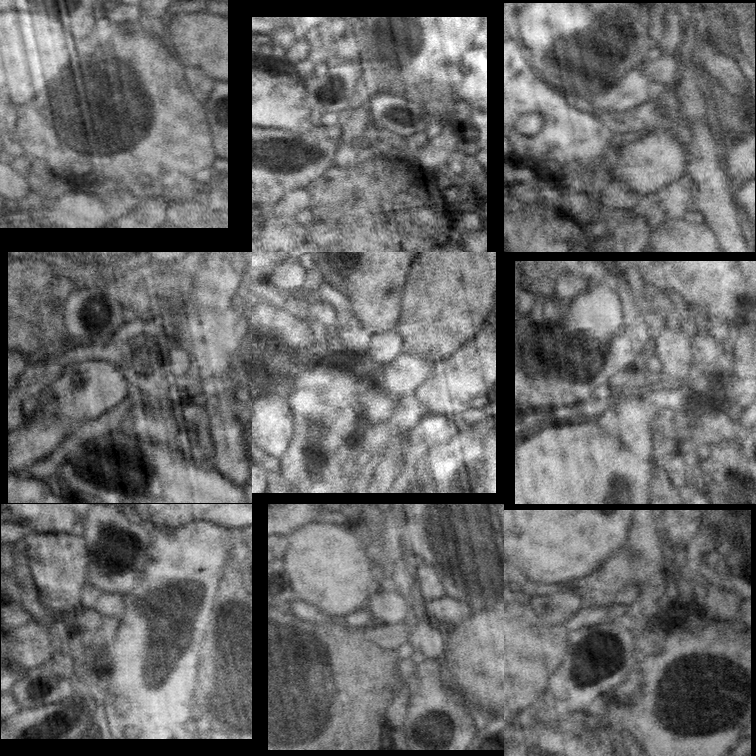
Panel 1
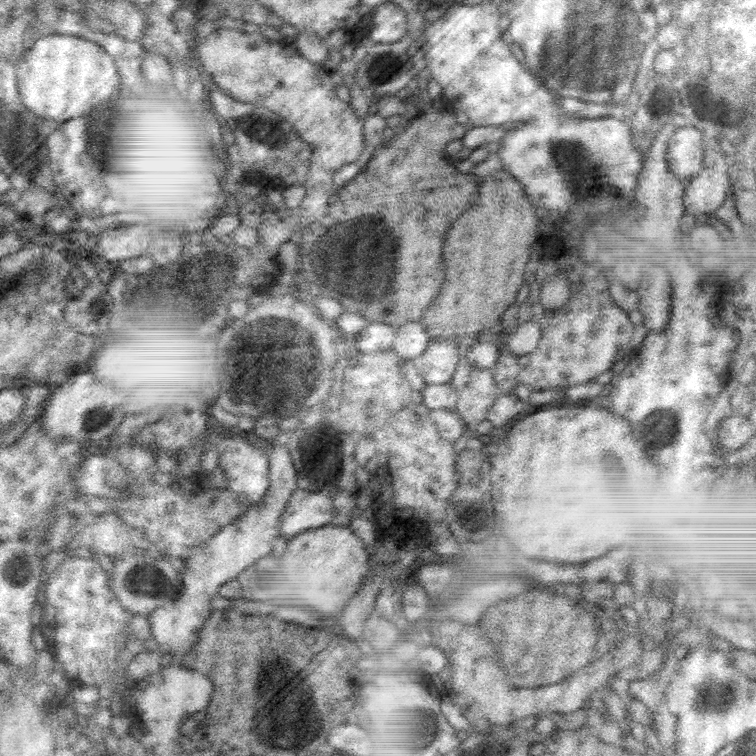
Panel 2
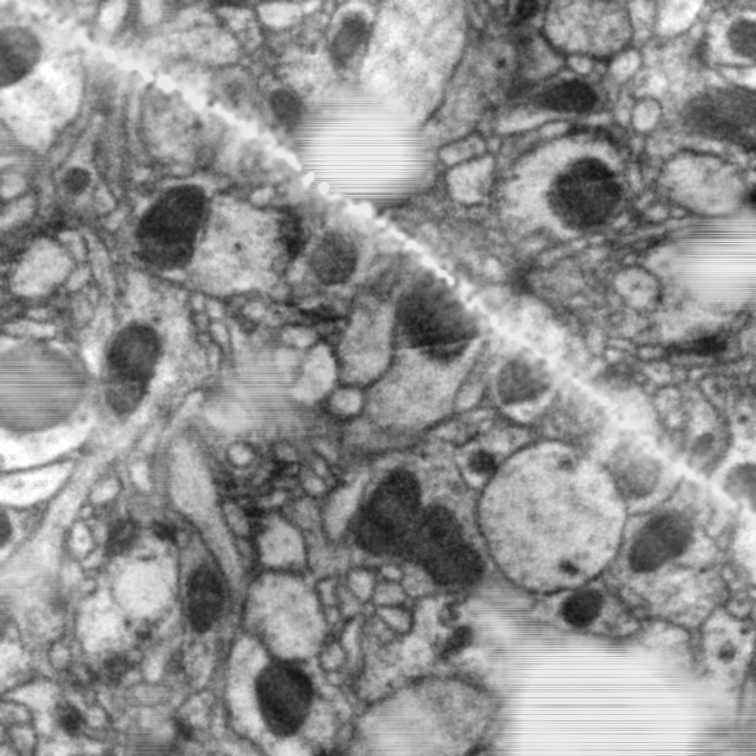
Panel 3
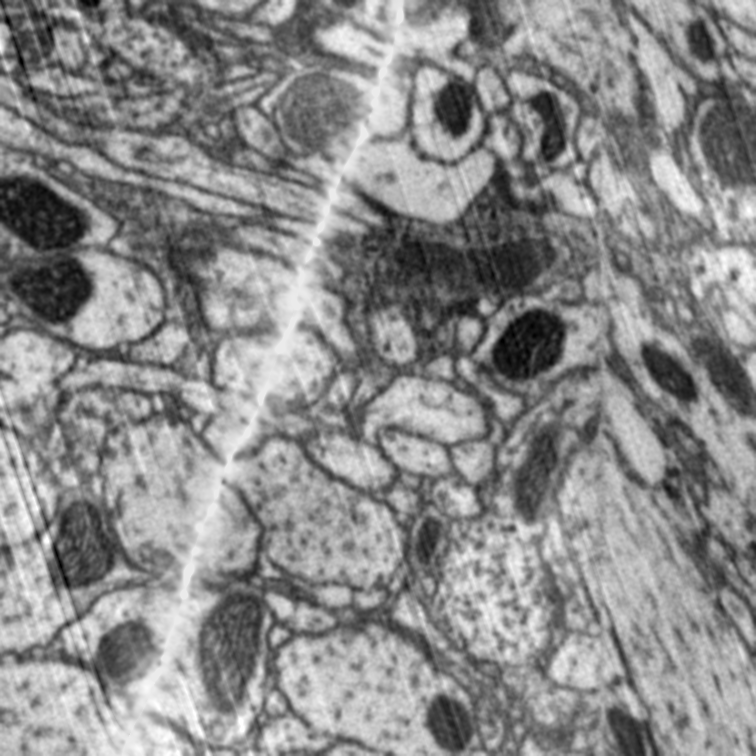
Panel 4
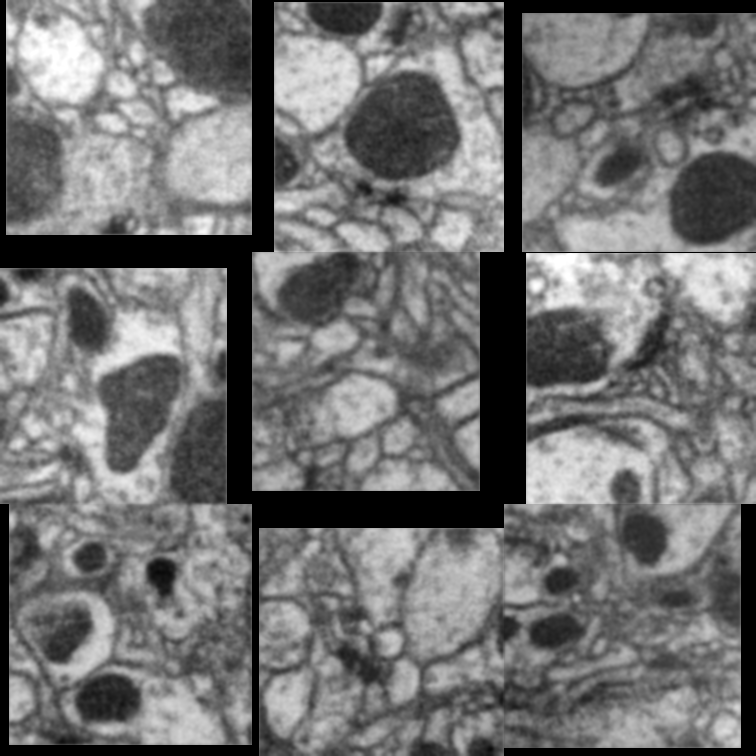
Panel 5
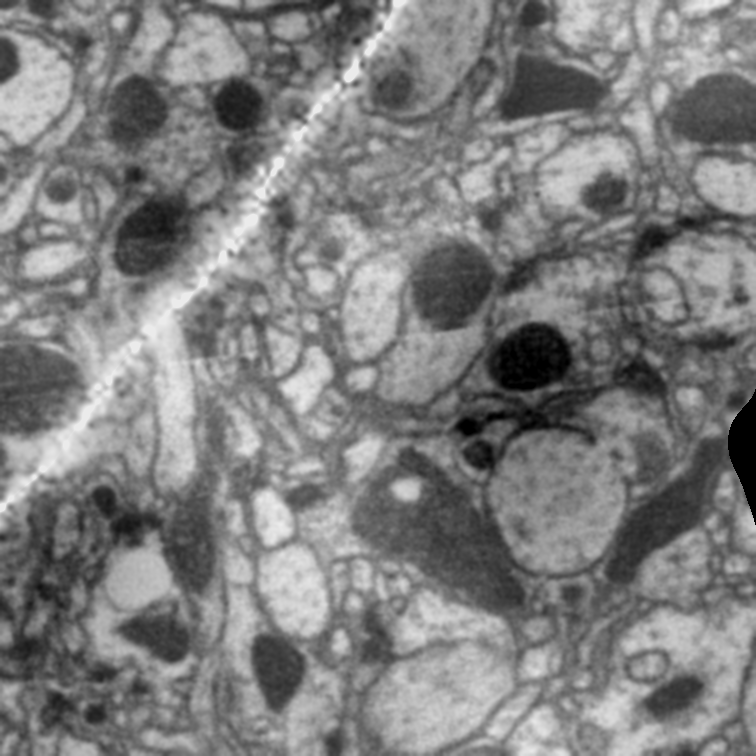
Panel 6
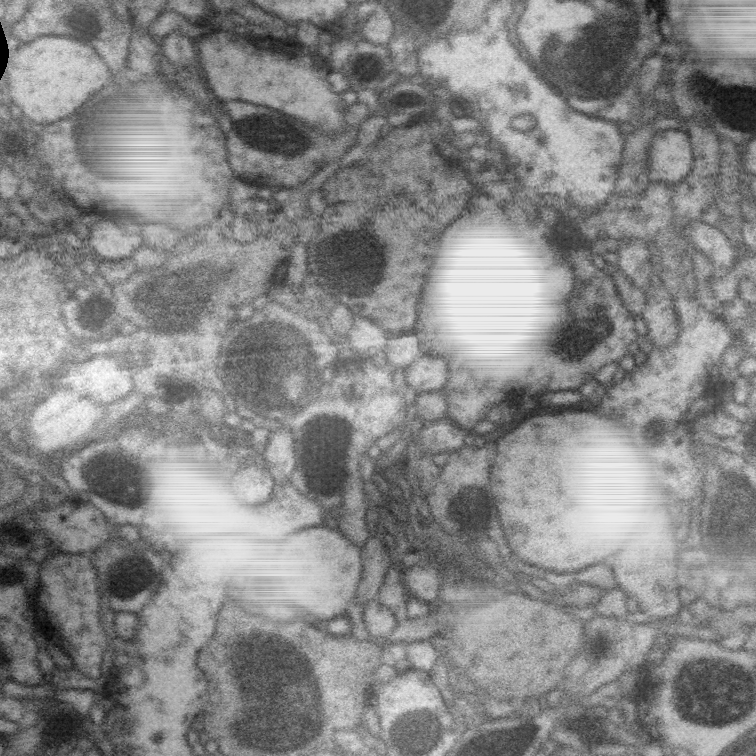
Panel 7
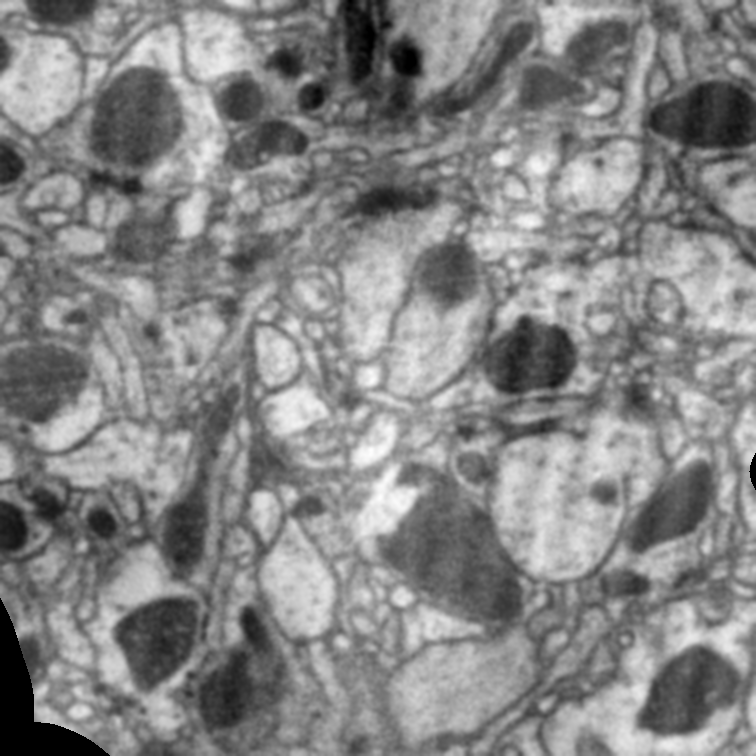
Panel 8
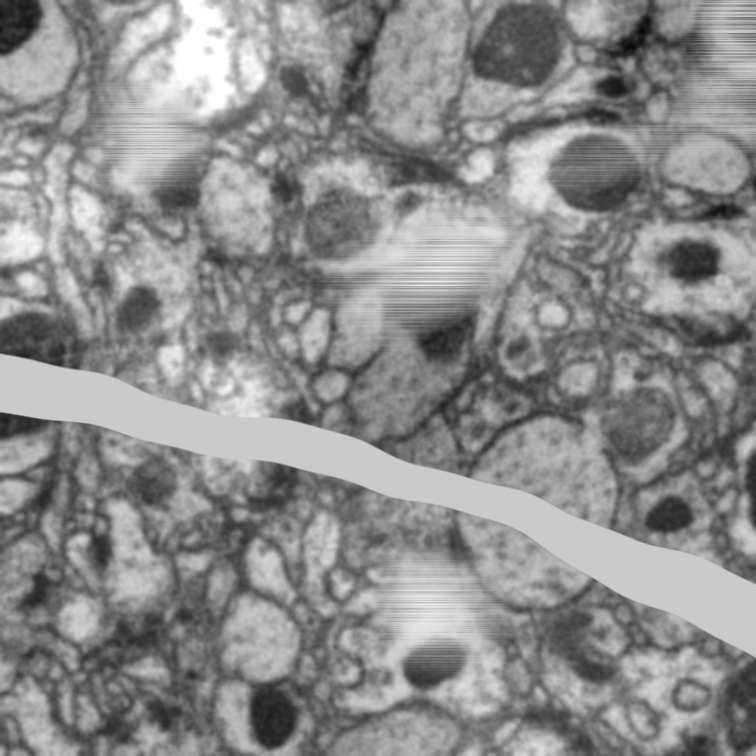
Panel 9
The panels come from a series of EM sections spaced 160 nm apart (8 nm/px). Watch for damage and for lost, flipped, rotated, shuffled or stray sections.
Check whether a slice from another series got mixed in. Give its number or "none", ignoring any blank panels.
4

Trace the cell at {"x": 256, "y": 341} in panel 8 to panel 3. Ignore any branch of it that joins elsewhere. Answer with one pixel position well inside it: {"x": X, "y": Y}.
{"x": 287, "y": 361}

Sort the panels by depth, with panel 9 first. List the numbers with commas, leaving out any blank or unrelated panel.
9, 3, 6, 8, 5, 1, 7, 2

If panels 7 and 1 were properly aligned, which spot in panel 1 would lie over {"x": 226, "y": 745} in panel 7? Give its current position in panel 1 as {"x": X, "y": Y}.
{"x": 226, "y": 728}

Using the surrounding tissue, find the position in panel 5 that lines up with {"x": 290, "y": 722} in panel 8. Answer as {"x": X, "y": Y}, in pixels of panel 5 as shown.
{"x": 44, "y": 200}

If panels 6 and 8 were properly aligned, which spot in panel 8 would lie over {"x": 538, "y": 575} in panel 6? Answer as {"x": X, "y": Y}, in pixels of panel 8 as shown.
{"x": 533, "y": 582}

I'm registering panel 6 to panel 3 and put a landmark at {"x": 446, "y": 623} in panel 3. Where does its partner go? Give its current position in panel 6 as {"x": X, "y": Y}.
{"x": 442, "y": 610}

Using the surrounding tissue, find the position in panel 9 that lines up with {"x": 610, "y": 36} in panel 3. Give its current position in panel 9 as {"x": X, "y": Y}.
{"x": 625, "y": 24}

